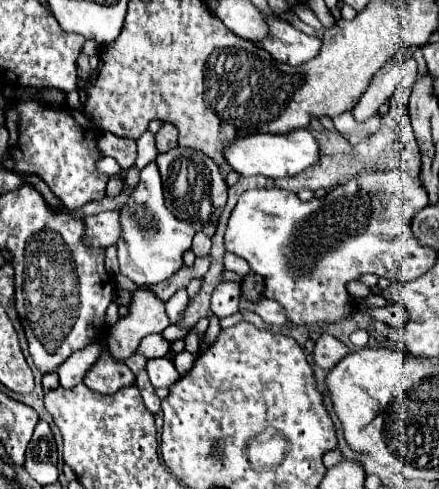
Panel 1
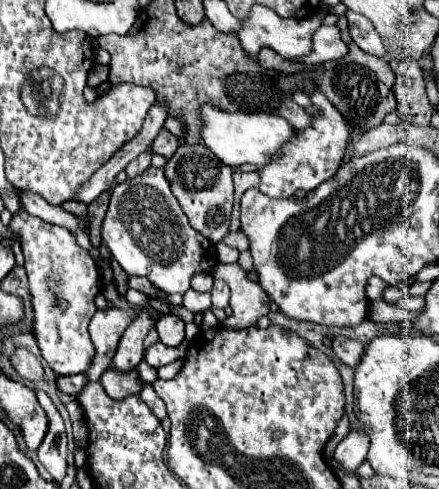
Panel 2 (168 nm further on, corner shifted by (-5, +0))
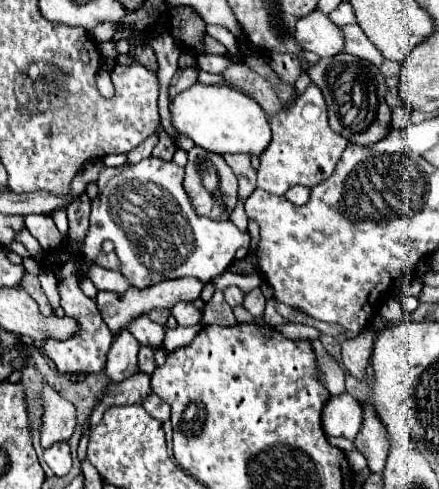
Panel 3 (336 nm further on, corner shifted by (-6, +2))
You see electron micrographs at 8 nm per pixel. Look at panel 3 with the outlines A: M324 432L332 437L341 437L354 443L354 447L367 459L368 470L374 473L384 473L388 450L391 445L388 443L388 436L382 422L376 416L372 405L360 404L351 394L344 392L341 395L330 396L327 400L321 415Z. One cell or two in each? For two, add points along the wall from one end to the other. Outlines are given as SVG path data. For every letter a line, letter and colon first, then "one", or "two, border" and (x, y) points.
A: two, border (363, 405), (362, 426), (360, 432), (354, 438), (354, 442)

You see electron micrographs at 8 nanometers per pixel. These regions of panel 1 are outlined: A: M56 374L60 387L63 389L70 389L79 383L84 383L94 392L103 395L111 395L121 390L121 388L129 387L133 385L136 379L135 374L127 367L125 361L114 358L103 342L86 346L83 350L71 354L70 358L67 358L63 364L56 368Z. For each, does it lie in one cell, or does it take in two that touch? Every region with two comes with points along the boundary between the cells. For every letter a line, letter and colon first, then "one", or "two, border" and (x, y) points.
A: two, border (104, 345), (98, 357), (82, 377), (82, 382)

